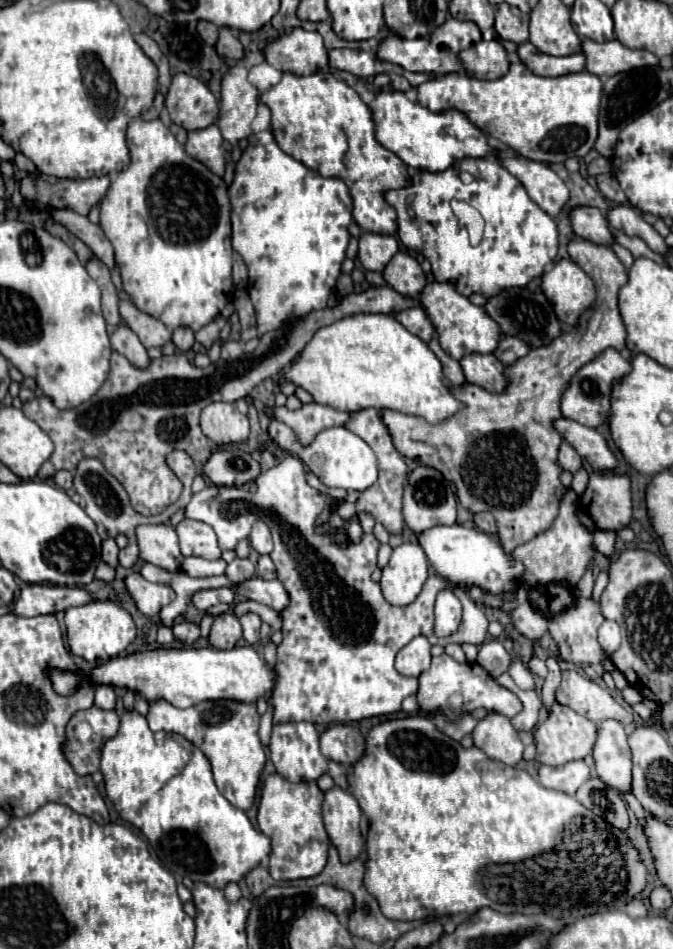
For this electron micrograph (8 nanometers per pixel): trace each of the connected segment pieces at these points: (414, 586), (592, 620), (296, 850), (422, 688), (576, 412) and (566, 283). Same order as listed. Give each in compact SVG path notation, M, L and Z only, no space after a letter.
M402 543L382 569L382 595L390 605L410 605L428 579L428 559L418 543Z
M576 599L576 605L568 609L568 613L556 613L556 617L548 617L548 631L552 641L558 645L558 659L568 661L568 663L580 663L580 665L590 665L590 663L600 663L606 659L606 653L600 649L596 641L596 629L602 625L604 617L600 613L600 603L594 599Z
M278 773L266 777L262 787L262 797L258 805L258 827L272 839L270 853L270 875L272 879L282 879L284 869L290 867L290 879L306 879L318 875L328 861L330 839L322 823L322 801L324 793L318 789L316 781L290 783Z
M446 653L440 657L432 657L432 665L418 677L418 691L416 691L416 701L420 707L420 713L432 719L436 713L448 717L448 699L452 695L460 693L466 701L464 711L470 713L478 707L486 707L490 711L498 711L504 717L514 717L516 713L522 711L520 699L508 691L506 687L498 685L478 663L458 663Z
M606 349L600 353L594 361L586 363L570 381L568 389L562 395L562 415L578 421L586 427L600 427L602 423L608 423L610 419L610 395L612 387L622 381L624 375L632 371L632 365L622 359L622 355L616 349Z
M560 259L554 269L546 271L542 275L542 283L540 283L542 293L548 297L548 301L552 301L552 307L556 309L556 317L564 327L574 327L578 317L594 303L596 299L596 289L592 279L570 259Z

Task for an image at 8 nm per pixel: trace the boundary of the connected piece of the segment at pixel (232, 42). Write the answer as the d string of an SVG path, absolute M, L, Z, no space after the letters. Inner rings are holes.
M222 27L220 29L220 37L218 37L218 43L216 43L216 51L222 59L234 63L234 61L240 61L240 57L244 57L244 47L240 45L236 33L228 27Z

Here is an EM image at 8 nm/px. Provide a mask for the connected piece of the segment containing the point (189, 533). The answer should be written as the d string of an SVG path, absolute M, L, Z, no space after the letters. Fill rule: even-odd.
M182 519L176 525L176 533L184 557L202 557L210 561L220 557L220 547L216 543L214 529L210 525L204 525L202 521Z

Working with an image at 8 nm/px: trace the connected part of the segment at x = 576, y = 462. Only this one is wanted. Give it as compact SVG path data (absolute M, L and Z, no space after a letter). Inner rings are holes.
M562 441L562 445L560 445L560 461L558 463L564 471L570 471L570 473L576 473L578 469L582 469L582 457L574 451L574 447L568 441Z

